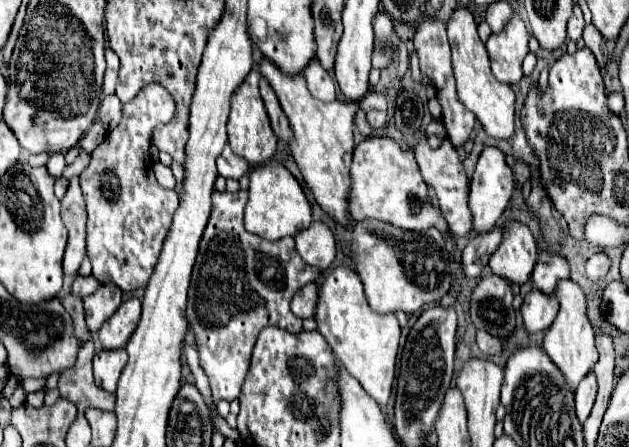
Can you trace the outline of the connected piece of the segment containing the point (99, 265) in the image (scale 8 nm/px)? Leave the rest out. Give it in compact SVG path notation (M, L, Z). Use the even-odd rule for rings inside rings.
M149 83L137 97L123 105L123 117L117 127L109 129L105 141L95 147L91 153L91 161L87 169L81 173L81 189L87 203L87 257L93 265L93 277L99 283L115 283L123 291L135 291L139 287L145 289L153 269L157 265L165 233L169 233L169 225L173 223L173 213L177 211L177 193L163 189L151 173L151 159L149 159L149 145L153 129L167 125L177 115L177 107L173 95L157 85Z

